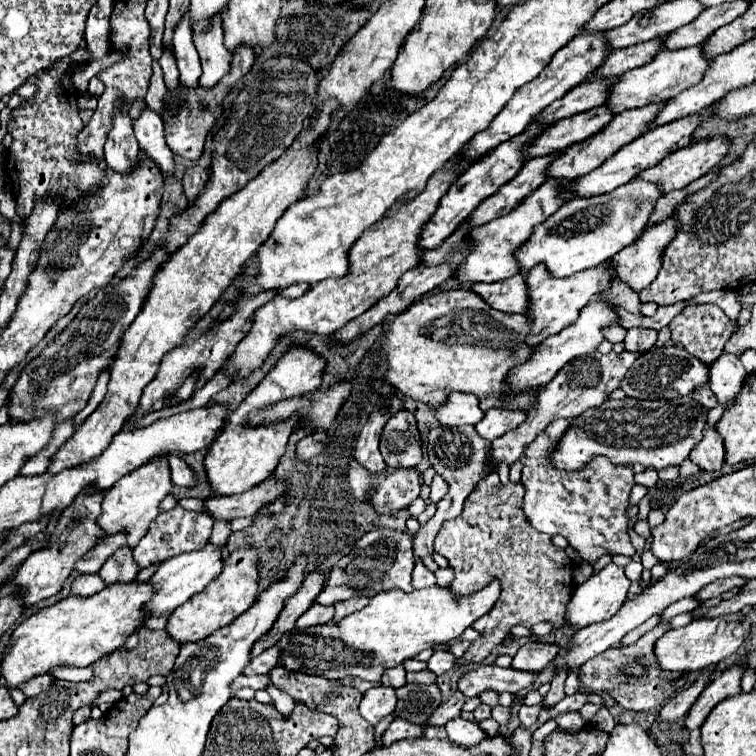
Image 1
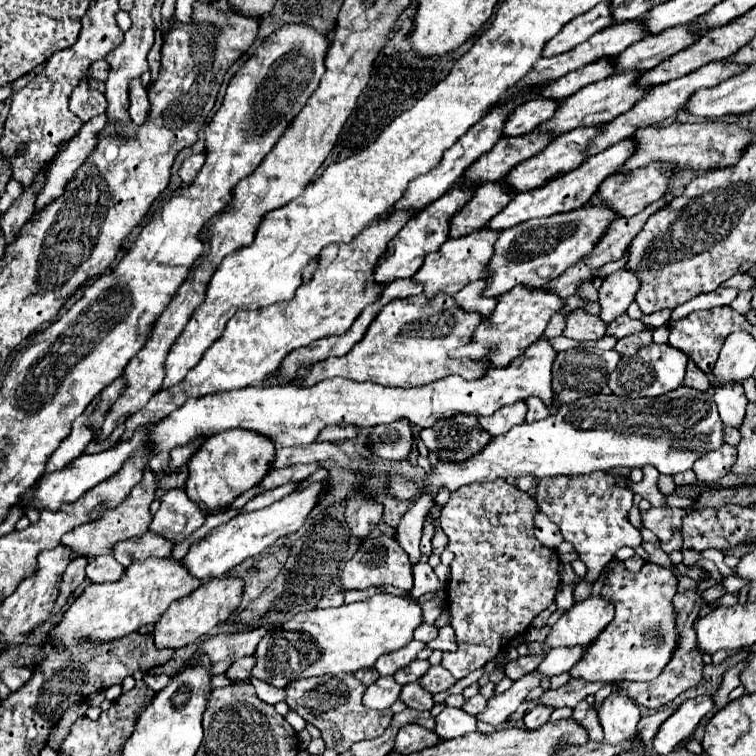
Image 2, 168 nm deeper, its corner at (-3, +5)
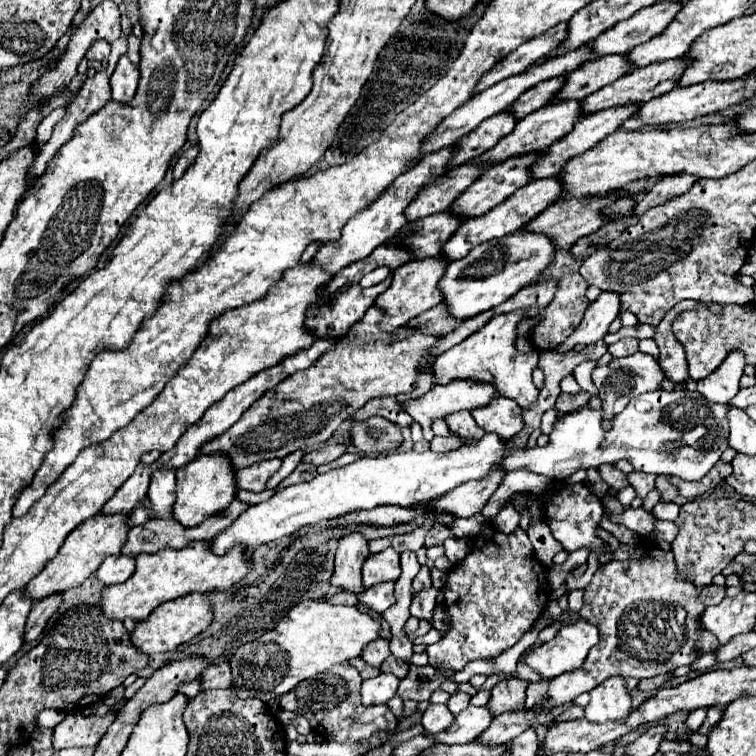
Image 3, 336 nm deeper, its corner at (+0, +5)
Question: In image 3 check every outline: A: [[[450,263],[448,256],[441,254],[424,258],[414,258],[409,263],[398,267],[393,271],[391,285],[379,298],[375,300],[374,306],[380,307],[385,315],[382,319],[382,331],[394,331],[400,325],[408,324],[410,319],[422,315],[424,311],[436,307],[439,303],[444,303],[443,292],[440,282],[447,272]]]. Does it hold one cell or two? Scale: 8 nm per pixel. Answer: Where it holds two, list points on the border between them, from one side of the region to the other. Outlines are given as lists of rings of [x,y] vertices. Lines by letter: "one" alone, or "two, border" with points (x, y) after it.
A: one

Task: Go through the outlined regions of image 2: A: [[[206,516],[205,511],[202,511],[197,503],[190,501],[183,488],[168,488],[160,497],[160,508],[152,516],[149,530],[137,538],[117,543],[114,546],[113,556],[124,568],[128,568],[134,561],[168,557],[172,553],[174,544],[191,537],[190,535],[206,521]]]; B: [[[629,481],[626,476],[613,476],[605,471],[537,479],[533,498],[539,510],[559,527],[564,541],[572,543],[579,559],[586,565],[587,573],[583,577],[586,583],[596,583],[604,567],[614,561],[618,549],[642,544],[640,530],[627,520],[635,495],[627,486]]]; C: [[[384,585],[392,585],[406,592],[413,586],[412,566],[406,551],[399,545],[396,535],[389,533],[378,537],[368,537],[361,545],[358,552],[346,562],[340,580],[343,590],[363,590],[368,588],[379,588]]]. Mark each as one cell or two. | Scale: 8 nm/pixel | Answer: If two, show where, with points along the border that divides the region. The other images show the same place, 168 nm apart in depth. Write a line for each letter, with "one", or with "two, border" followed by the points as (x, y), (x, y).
A: two, border (148, 530), (159, 533), (174, 543)
B: one
C: one

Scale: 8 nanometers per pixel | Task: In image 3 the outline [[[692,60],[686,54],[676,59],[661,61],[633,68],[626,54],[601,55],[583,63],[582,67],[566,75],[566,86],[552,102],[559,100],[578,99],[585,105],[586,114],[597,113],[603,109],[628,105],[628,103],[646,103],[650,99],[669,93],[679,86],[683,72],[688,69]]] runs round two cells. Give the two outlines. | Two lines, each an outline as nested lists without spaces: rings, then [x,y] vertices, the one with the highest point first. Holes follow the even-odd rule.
[[[626,54],[601,55],[583,63],[582,67],[566,75],[566,86],[552,102],[559,100],[583,100],[588,95],[610,85],[617,79],[633,70],[632,63]]]
[[[683,54],[682,57],[677,57],[676,59],[651,63],[646,65],[646,67],[633,68],[627,75],[623,75],[617,81],[610,85],[605,85],[599,91],[595,91],[595,93],[585,97],[582,100],[582,104],[585,105],[586,114],[597,113],[597,111],[603,111],[603,109],[610,109],[611,107],[628,105],[628,103],[643,104],[650,99],[660,97],[664,93],[669,93],[669,91],[679,86],[683,72],[688,69],[691,63],[690,57]]]

